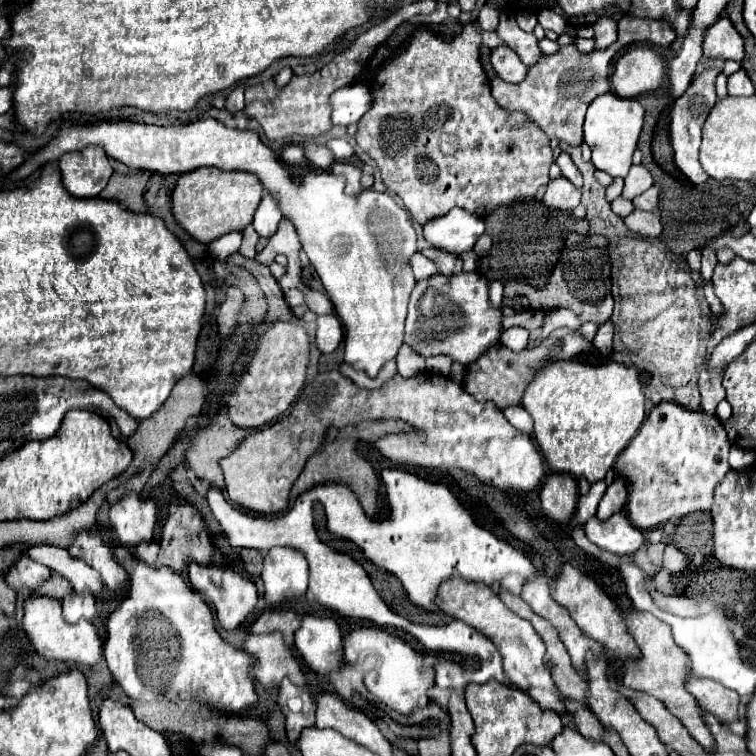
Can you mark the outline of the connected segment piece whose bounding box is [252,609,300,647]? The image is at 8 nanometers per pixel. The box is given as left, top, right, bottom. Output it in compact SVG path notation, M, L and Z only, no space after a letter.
M272 609L264 611L254 623L252 623L252 633L272 633L280 631L286 645L292 647L294 643L294 631L300 627L300 619L294 611L284 611L284 609Z

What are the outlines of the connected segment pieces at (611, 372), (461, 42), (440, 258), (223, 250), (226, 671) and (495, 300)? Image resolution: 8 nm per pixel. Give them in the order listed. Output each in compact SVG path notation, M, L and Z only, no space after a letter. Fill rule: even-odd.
M575 359L571 360L574 361L560 360L538 369L534 373L534 379L528 383L520 403L534 419L534 439L550 469L564 471L574 477L586 477L588 483L596 483L604 479L606 471L614 465L616 457L626 449L626 445L642 425L646 415L646 397L636 367L624 367L614 361L594 367Z
M470 23L450 42L426 29L416 31L400 55L394 56L376 75L372 85L374 105L358 121L356 143L378 163L384 185L402 199L412 219L420 225L446 215L452 207L488 217L496 207L520 197L532 197L538 187L548 185L548 169L554 157L546 133L526 119L524 113L510 113L496 105L480 63L480 43L480 31ZM416 175L422 187L418 195Z
M432 245L426 247L426 249L422 249L422 255L426 255L428 259L432 259L438 265L438 269L440 269L442 275L450 275L452 269L454 269L454 263L458 259L458 257L454 257L454 253L446 253L442 249L434 249Z
M230 231L230 233L222 235L220 239L212 241L208 245L208 249L216 259L224 261L230 253L236 253L240 249L240 245L242 245L242 231Z
M116 545L112 547L114 559L124 565L130 587L124 603L112 611L108 619L108 637L104 643L104 657L116 679L116 683L126 691L130 699L148 701L150 695L166 695L168 699L176 697L206 697L206 703L224 713L238 713L256 703L254 681L250 673L250 655L242 649L228 645L216 631L214 613L208 601L194 591L182 577L170 567L152 567L144 561L138 561L130 549Z
M498 280L490 281L489 297L492 305L496 307L501 306L504 298L504 284Z

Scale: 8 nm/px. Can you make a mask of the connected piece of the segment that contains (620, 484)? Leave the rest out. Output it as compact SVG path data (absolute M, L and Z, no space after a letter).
M616 477L614 483L606 489L606 495L598 505L596 517L602 521L608 519L610 515L618 513L626 505L626 499L628 499L628 483L624 481L624 477Z

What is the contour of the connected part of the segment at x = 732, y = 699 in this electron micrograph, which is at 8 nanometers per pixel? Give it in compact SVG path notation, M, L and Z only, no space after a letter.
M692 673L686 677L686 689L694 695L698 705L712 713L718 721L730 725L738 717L738 703L740 697L736 691L730 691L724 685L718 685L716 681L694 677Z

